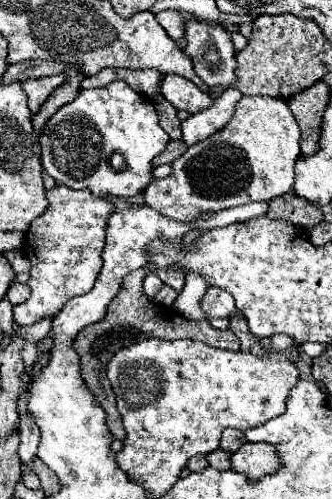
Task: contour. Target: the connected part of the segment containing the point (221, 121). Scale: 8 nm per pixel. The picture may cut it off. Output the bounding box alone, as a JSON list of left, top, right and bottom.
[181,87,241,145]

